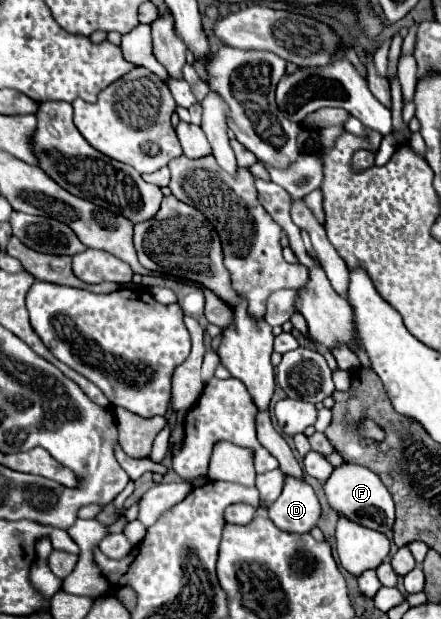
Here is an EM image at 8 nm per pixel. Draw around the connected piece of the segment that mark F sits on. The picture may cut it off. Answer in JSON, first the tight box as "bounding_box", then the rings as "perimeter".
{"bounding_box":[324,463,394,533],"perimeter":[[[342,463],[340,467],[334,467],[332,475],[324,483],[324,495],[328,499],[330,509],[334,509],[338,515],[344,515],[346,519],[380,531],[380,533],[390,533],[394,525],[394,501],[384,483],[376,473],[372,473],[368,467],[354,465],[354,463]]]}

